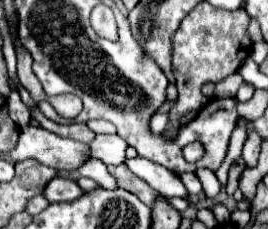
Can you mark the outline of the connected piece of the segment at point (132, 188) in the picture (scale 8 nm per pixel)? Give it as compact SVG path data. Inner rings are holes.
M117 166L117 168L113 170L113 176L117 178L117 186L119 186L119 188L125 188L125 190L137 194L145 204L153 204L153 202L155 202L155 198L157 198L159 192L153 190L145 180L137 178L137 176L135 176L131 170L127 170L125 166Z

